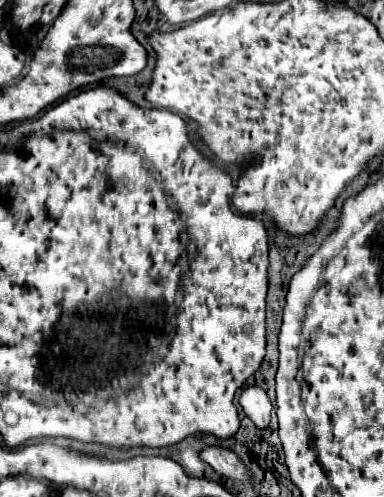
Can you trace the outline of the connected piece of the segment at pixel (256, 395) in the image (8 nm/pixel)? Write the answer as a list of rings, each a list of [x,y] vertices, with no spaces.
[[[258,386],[246,388],[240,396],[240,406],[242,406],[244,414],[256,424],[256,428],[268,428],[272,404],[262,388],[258,388]]]

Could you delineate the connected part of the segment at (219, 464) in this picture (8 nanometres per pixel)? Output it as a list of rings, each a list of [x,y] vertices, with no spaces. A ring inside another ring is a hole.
[[[208,446],[206,450],[200,452],[200,458],[204,462],[208,462],[224,478],[230,478],[230,480],[248,480],[250,478],[250,470],[246,468],[246,464],[242,464],[238,460],[238,456],[226,448]]]

